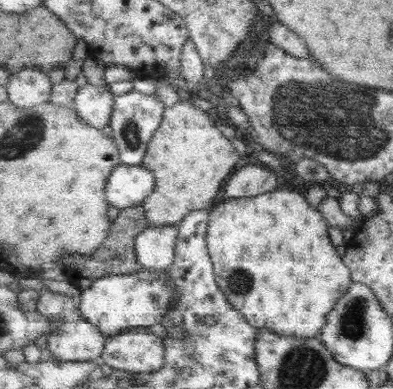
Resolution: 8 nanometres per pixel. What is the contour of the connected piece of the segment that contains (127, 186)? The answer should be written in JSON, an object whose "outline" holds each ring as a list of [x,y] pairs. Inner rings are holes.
{"outline":[[[119,164],[108,179],[109,205],[119,210],[143,205],[155,191],[156,174],[143,165]]]}

